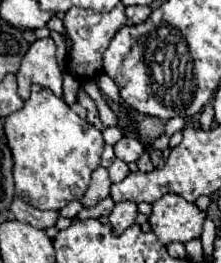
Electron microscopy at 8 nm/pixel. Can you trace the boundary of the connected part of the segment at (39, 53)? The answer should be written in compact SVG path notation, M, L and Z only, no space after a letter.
M51 37L37 39L29 45L29 51L21 59L21 67L17 71L17 83L21 99L29 99L31 83L43 85L61 97L61 71L55 59L55 43Z

